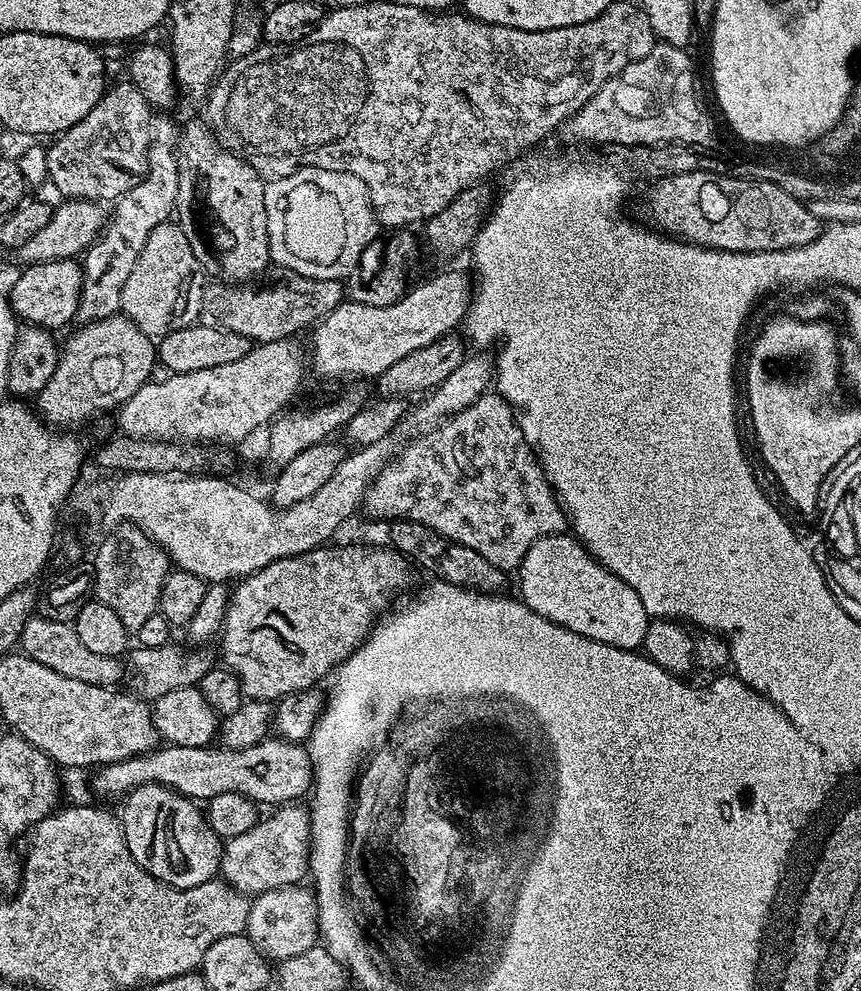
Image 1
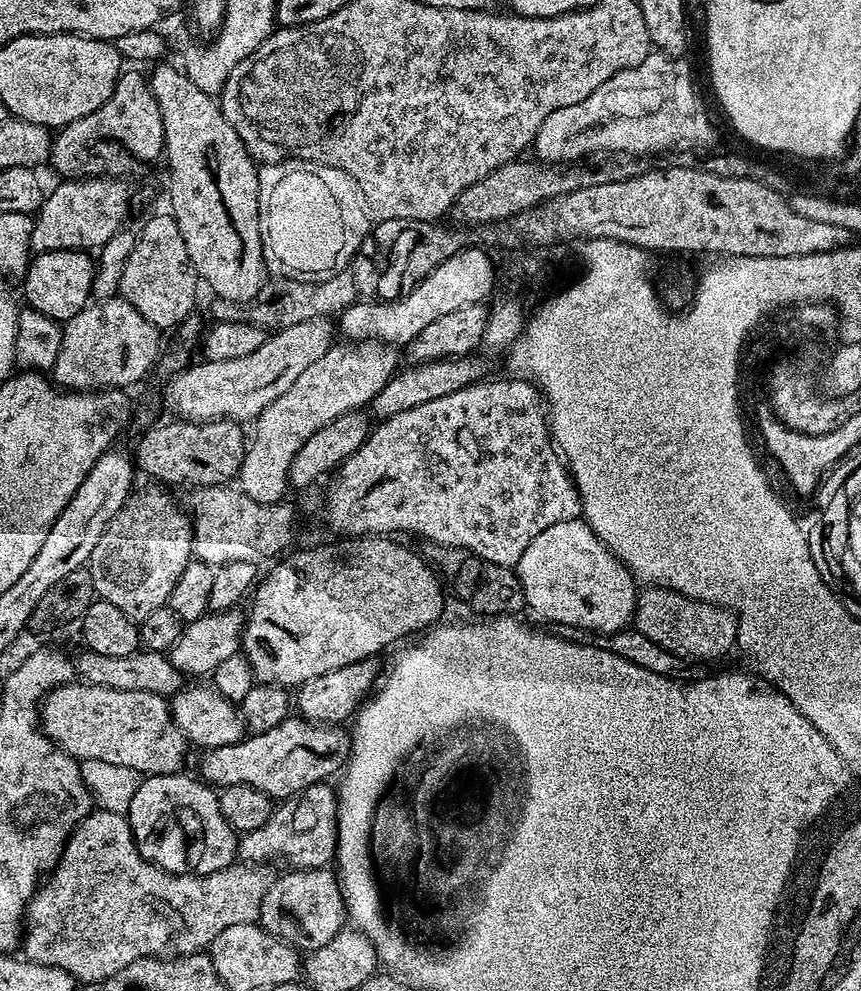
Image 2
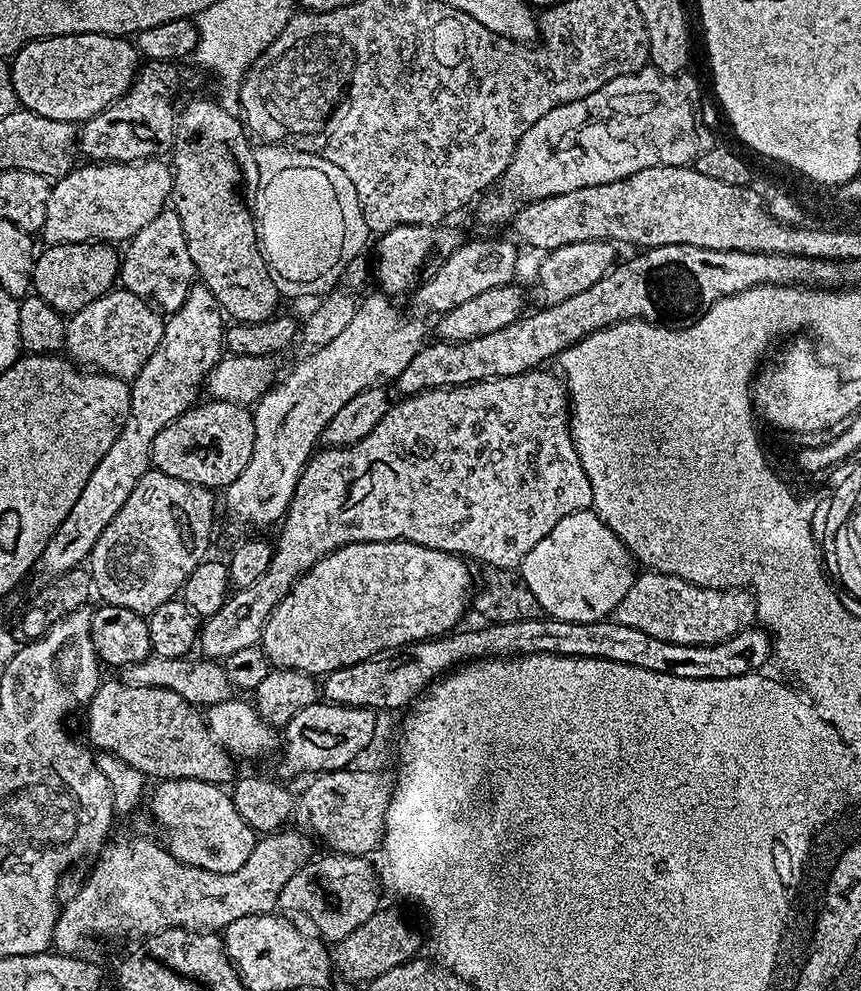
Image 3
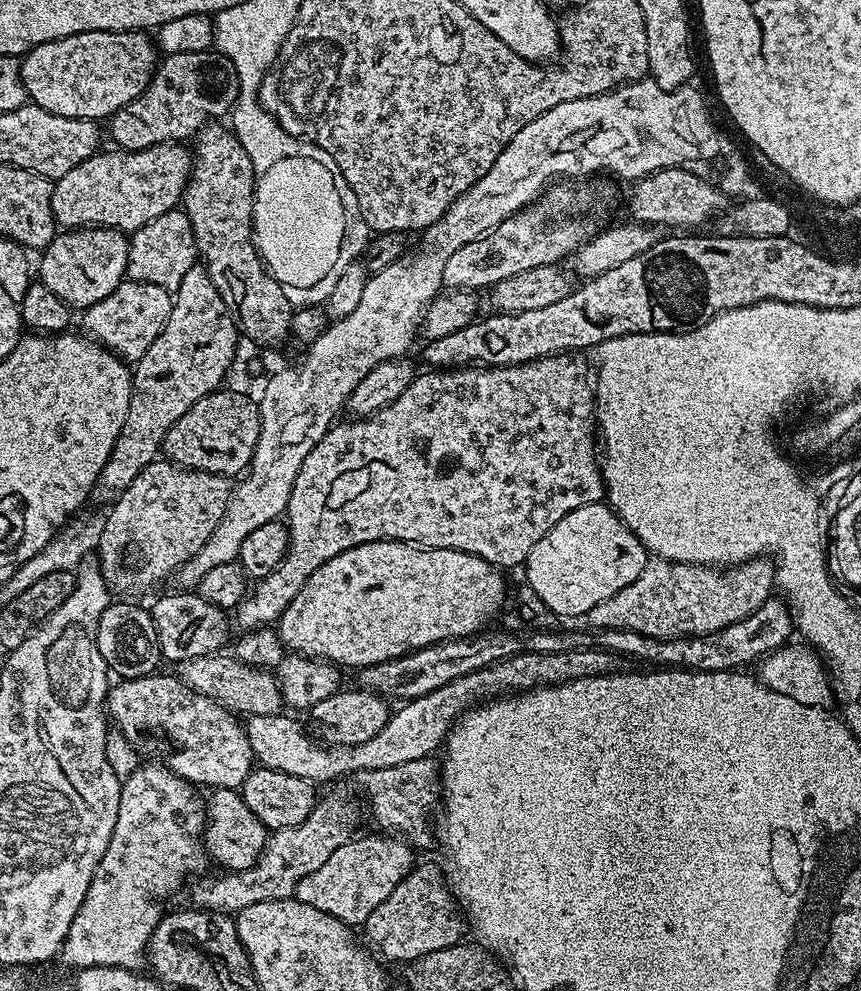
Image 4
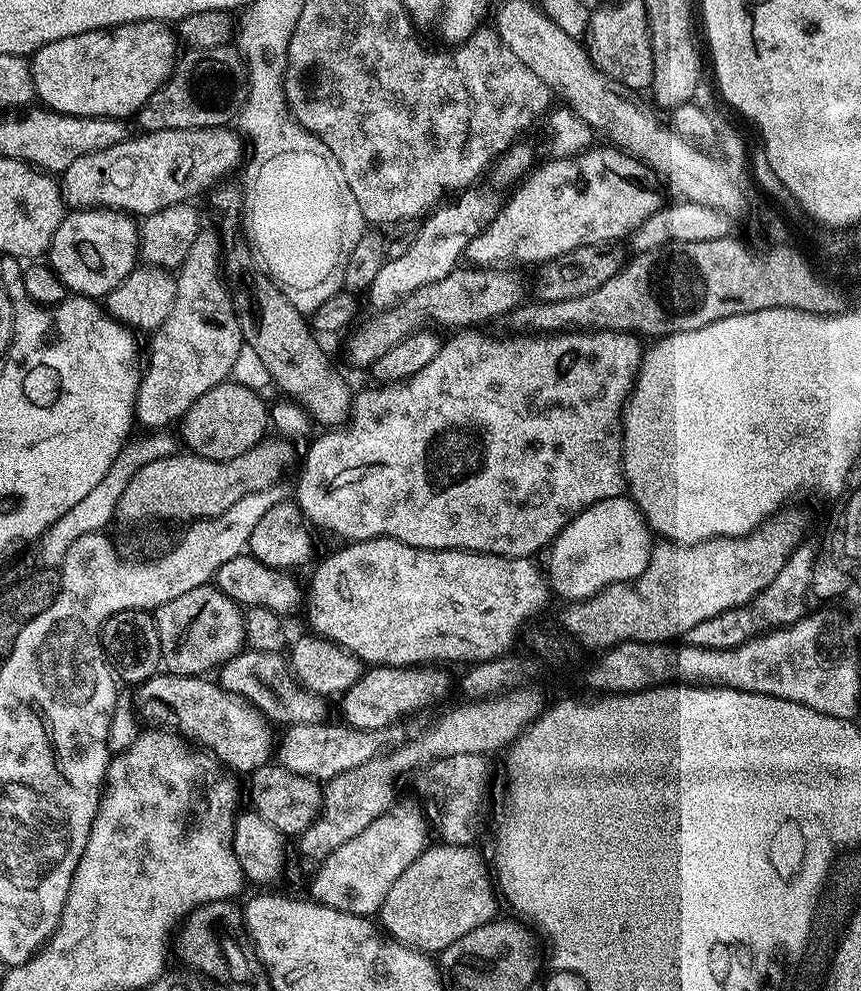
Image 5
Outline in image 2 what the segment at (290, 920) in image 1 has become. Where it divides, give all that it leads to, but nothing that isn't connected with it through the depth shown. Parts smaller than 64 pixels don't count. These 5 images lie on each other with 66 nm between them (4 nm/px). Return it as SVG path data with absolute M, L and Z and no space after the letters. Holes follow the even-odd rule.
M297 868L288 870L285 876L271 881L268 892L260 907L258 923L280 940L287 940L293 948L311 954L326 946L339 934L346 924L343 894L337 873L327 868ZM288 916L296 919L296 924L288 924ZM305 948L305 949L304 949Z

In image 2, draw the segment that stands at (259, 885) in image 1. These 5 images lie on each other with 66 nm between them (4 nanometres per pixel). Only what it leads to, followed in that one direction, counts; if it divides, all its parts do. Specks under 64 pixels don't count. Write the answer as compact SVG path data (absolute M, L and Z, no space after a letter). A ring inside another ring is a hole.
M331 783L312 784L296 796L289 796L262 826L243 833L238 840L241 861L260 866L263 860L289 860L293 869L327 868L333 863L337 845L337 797Z

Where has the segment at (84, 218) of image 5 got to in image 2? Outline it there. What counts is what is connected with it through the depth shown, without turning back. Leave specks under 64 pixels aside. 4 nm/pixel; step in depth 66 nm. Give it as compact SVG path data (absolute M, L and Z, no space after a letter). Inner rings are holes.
M63 248L53 252L33 255L32 263L22 277L24 301L27 307L38 310L61 322L74 318L93 299L92 283L96 277L97 261L87 251L78 248Z

